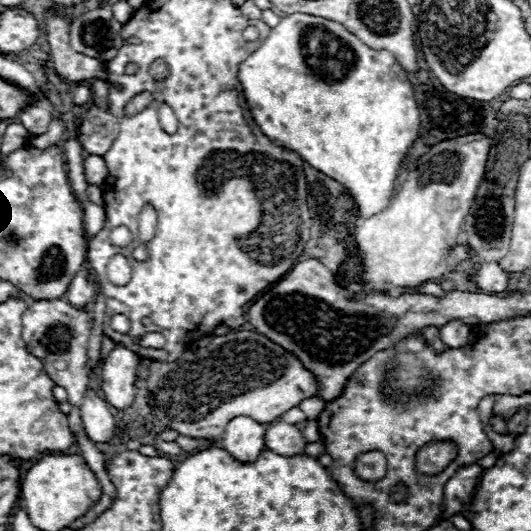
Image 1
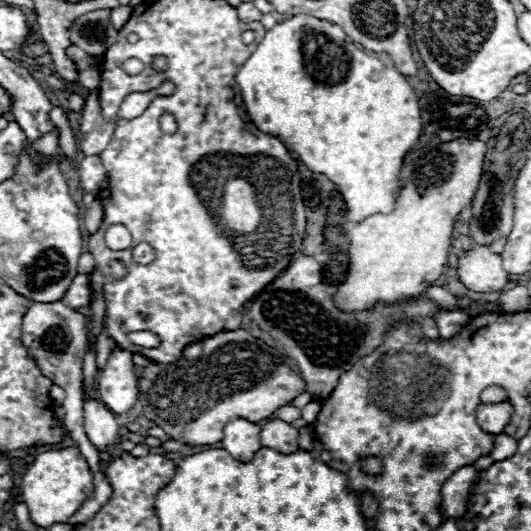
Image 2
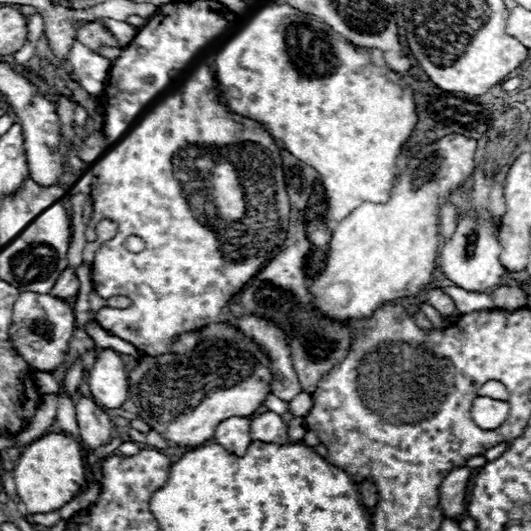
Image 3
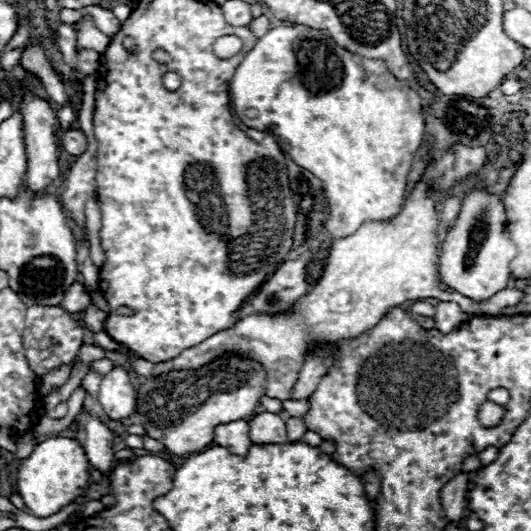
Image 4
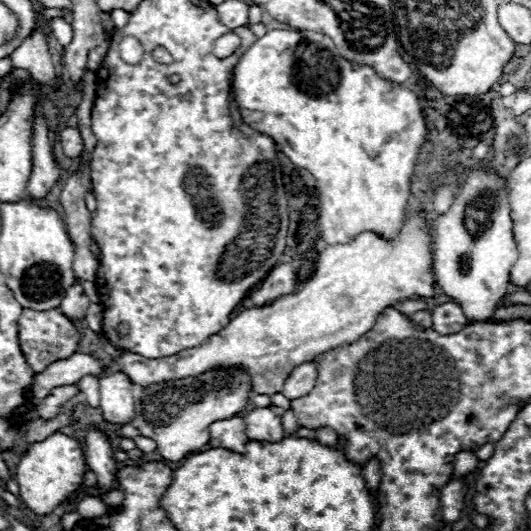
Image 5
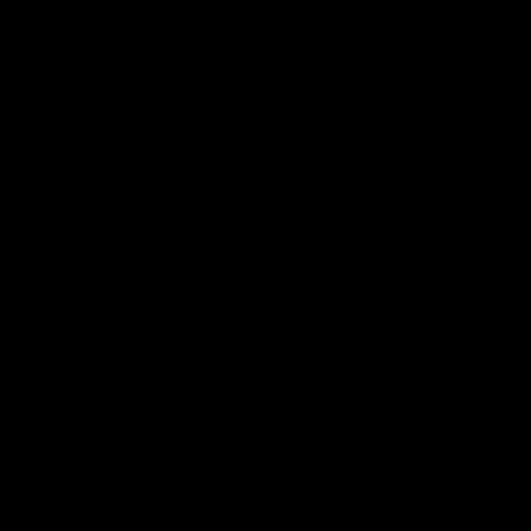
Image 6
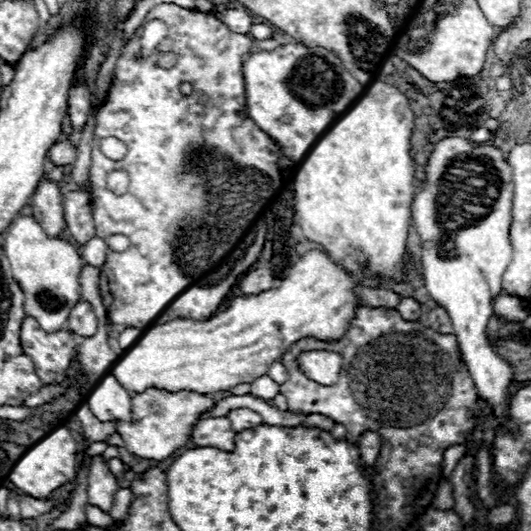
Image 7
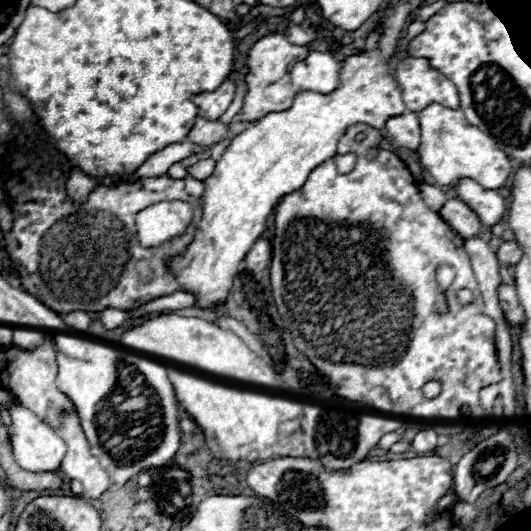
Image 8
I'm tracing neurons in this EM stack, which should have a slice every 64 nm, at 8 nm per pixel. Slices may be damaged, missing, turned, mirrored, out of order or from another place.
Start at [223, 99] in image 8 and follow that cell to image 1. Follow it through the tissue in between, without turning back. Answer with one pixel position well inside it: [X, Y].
[246, 438]

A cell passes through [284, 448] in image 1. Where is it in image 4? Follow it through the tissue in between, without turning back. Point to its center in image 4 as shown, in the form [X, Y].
[266, 429]

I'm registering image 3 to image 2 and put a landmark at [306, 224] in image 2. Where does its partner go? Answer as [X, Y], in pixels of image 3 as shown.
[296, 214]

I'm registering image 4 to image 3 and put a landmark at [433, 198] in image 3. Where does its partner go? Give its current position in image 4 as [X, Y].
[441, 206]

